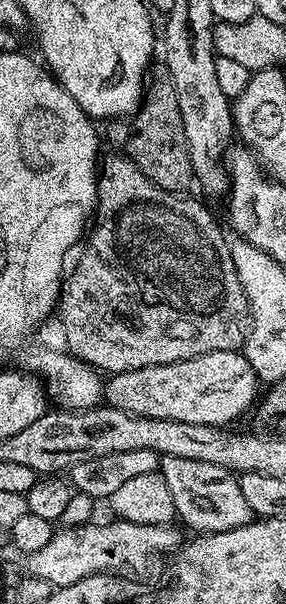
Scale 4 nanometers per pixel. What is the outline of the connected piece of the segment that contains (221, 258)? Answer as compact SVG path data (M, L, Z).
M119 154L110 156L101 161L98 173L98 207L92 217L92 227L85 241L86 253L78 260L74 273L67 275L62 282L62 292L58 295L56 317L62 323L62 336L66 339L65 351L78 357L79 360L90 365L91 368L102 374L115 372L131 372L157 364L171 364L177 360L196 358L200 354L212 354L220 350L229 352L241 349L244 343L244 325L248 320L248 307L244 288L237 277L233 256L230 253L231 245L222 233L220 225L214 221L214 216L198 200L193 200L193 195L179 194L160 190L143 172L131 162L129 156Z

